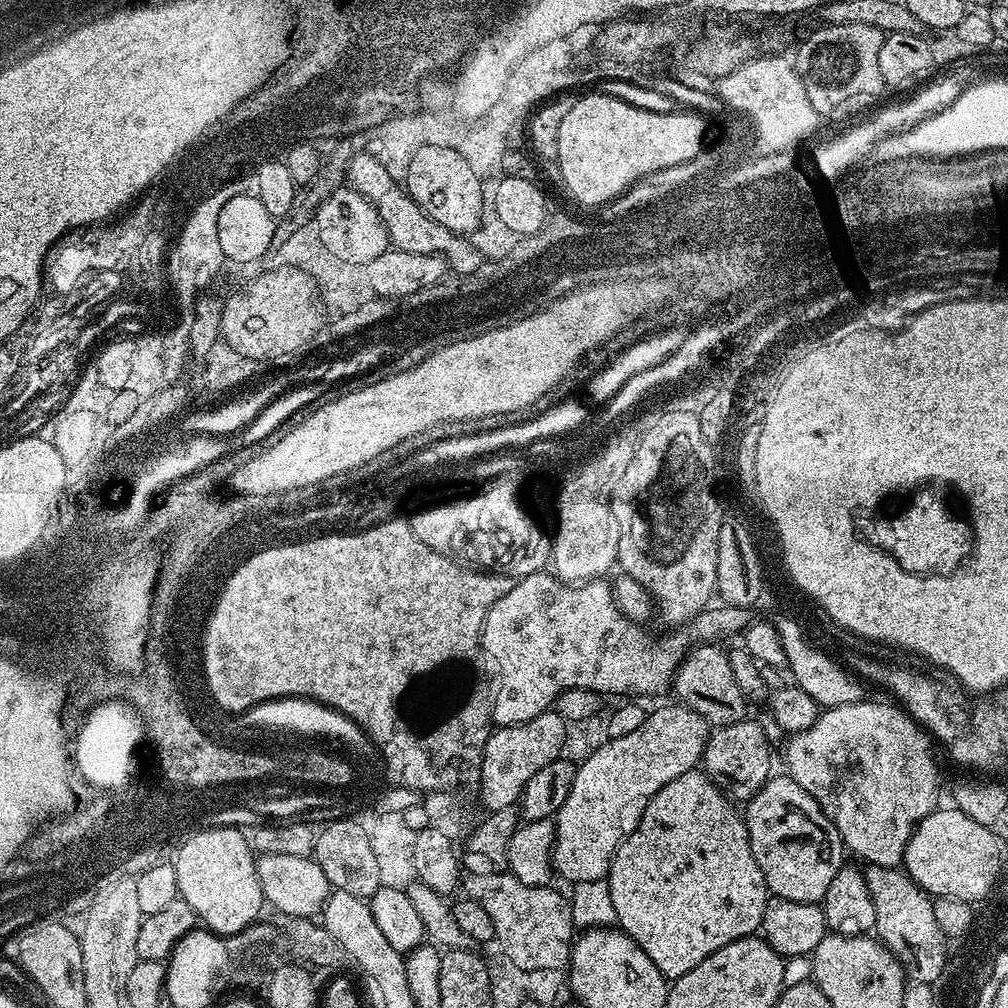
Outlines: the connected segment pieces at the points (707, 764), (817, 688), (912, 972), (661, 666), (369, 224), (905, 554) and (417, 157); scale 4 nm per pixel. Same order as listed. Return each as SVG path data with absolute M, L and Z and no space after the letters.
M745 718L730 726L716 728L709 735L704 747L702 768L716 781L721 792L737 801L747 802L773 775L772 752L768 748L771 748L770 741L760 723L755 719Z
M780 614L775 617L776 632L780 635L782 650L786 654L786 668L794 679L795 687L806 690L810 698L821 709L833 708L834 706L846 706L847 704L857 704L859 700L865 699L865 685L861 677L853 675L843 663L834 655L827 656L822 649L818 648L802 624L788 614Z
M870 864L863 869L863 874L866 890L870 890L870 902L874 902L874 932L880 943L895 954L904 965L905 973L915 983L933 985L939 978L937 972L940 972L944 958L940 932L937 932L935 924L938 918L934 918L933 897L923 892L899 867Z
M532 571L536 572L517 579L510 591L490 606L484 619L482 648L487 655L488 652L492 655L500 671L500 685L495 685L492 698L492 722L496 728L538 718L538 714L549 711L555 705L556 697L566 690L585 688L591 692L620 695L620 698L644 698L640 696L656 696L671 689L672 679L689 647L684 630L668 630L665 636L656 636L652 640L651 634L643 632L637 621L627 620L620 613L607 579L565 583L551 571Z
M350 186L335 189L335 192L317 205L314 215L314 225L322 245L343 262L365 266L390 248L388 228L382 222L382 218L378 218L378 210L374 210L371 202Z
M920 496L908 512L896 516L896 520L880 520L868 528L872 536L872 547L886 553L897 568L912 572L916 576L929 574L951 574L972 555L972 530L967 519L959 520L957 513L944 512L940 508L944 500L932 500L932 496Z
M423 145L421 149L415 150L413 157L406 167L403 178L406 185L406 191L409 196L418 202L418 206L434 222L441 223L442 226L450 231L459 234L471 234L480 224L480 219L484 216L484 204L486 208L486 192L484 196L485 185L480 181L477 174L474 174L466 159L458 150L450 149L446 146Z

